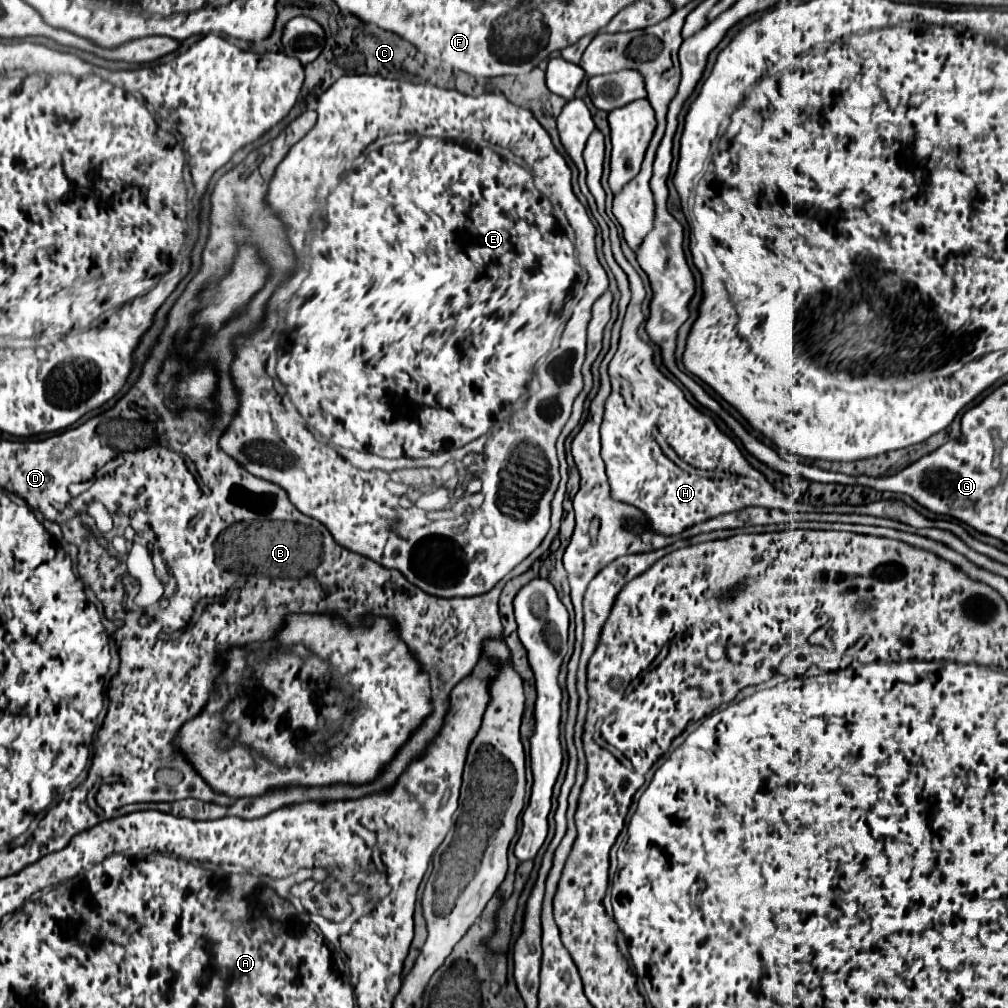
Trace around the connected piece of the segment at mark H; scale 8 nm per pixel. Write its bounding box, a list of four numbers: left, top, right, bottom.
[584,129,810,535]

